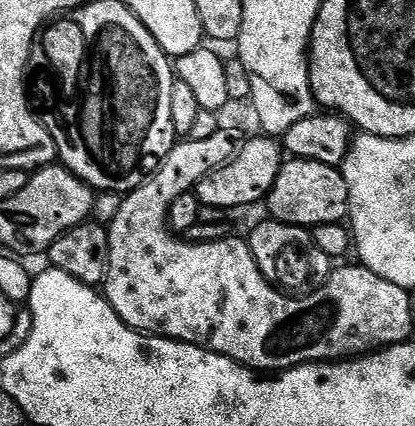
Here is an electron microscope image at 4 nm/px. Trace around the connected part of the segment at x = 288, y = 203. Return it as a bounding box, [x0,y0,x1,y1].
[268,157,350,228]

